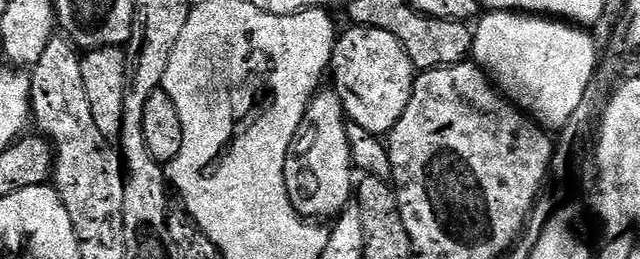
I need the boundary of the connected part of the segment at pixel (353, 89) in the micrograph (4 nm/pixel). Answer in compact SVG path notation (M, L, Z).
M348 27L337 36L332 47L330 77L331 73L331 84L338 99L342 99L347 120L377 135L391 133L398 119L402 119L402 111L406 111L406 103L410 103L412 85L418 76L402 43L398 43L390 31L363 27Z

